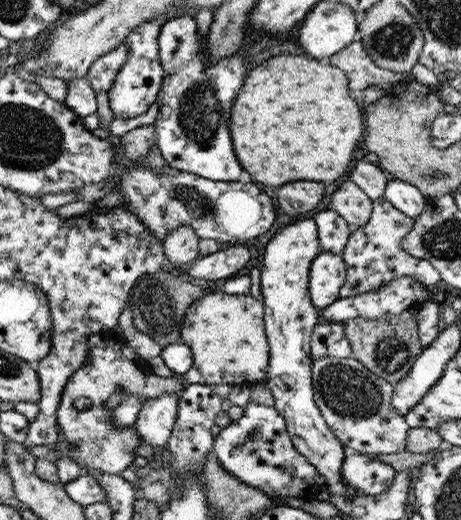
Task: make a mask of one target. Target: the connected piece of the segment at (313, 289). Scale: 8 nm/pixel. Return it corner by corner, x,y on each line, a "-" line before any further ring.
321,251
312,260
308,289
315,308
325,309
338,299
346,279
346,266
342,256

